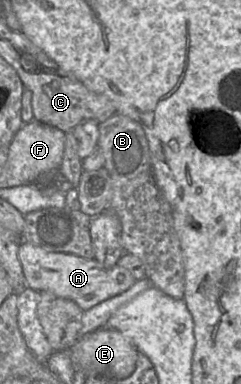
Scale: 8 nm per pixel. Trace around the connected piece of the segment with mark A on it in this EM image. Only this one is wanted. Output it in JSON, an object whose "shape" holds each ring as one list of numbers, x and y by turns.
{"shape":[[21,242,18,258,24,275,24,288,73,300,83,310,127,291,137,281,127,268,118,265,104,267,93,257,48,251,29,242]]}

